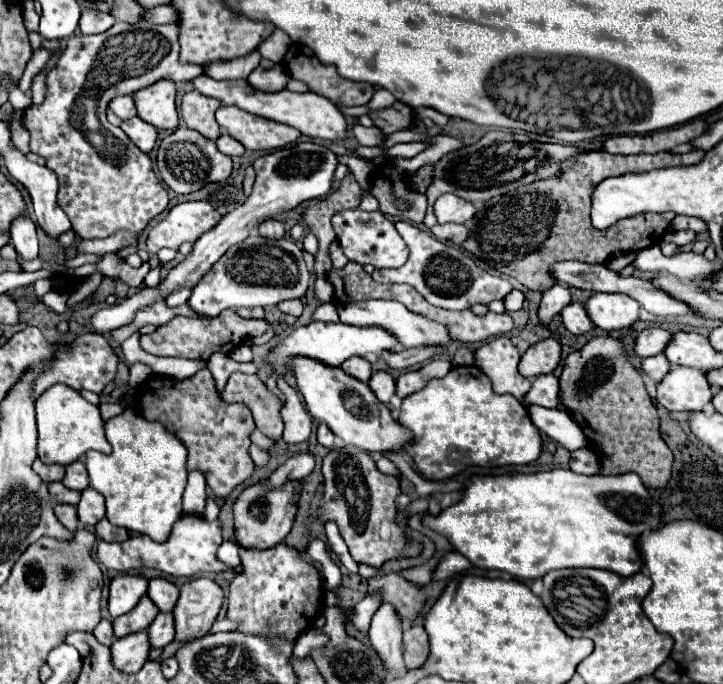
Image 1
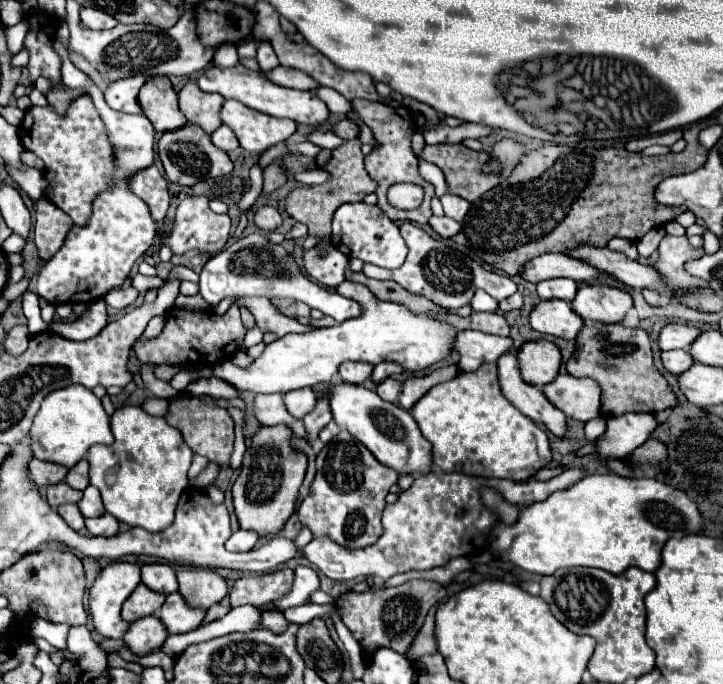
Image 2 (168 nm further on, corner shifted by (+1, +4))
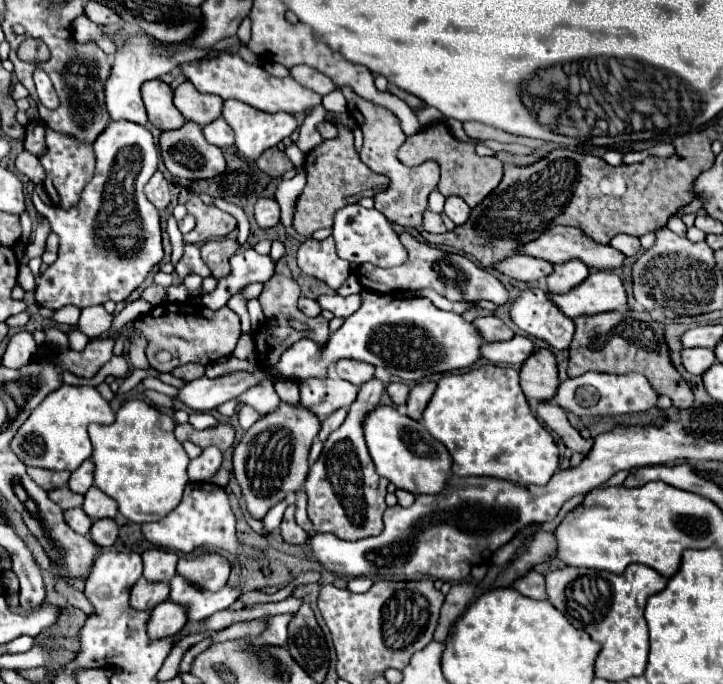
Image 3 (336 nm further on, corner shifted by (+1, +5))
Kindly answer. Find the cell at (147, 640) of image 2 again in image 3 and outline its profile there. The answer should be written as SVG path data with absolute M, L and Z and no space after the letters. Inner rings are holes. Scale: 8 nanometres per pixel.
M165 600L151 610L151 618L147 622L149 638L167 638L177 634L187 622L187 612L183 606Z

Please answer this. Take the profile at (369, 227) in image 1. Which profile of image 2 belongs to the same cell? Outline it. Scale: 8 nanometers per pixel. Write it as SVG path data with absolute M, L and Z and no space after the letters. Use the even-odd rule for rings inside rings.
M363 201L343 203L335 211L331 243L349 259L355 257L361 259L363 263L373 263L383 269L397 269L405 263L407 257L407 245L399 235L399 227L377 205L367 205Z

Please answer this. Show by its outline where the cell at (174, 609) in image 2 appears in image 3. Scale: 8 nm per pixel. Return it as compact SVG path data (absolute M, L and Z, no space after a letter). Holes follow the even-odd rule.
M175 576L169 584L171 584L169 600L173 600L175 604L183 604L183 608L187 608L189 622L197 622L219 610L225 610L239 598L239 592L235 588L225 586L219 592L207 592L183 582L181 576Z

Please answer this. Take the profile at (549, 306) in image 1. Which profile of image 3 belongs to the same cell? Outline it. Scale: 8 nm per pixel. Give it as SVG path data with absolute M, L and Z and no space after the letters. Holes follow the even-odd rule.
M571 260L565 264L557 264L545 284L551 294L563 294L579 286L587 276L589 276L589 268L581 260Z

